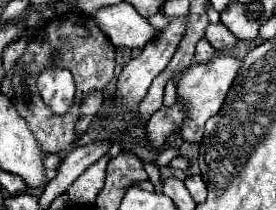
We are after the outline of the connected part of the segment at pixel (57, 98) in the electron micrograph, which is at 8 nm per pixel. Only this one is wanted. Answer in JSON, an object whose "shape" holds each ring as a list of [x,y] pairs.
{"shape":[[[55,63],[51,67],[45,67],[37,75],[37,87],[45,105],[53,113],[65,115],[71,109],[75,99],[75,81],[69,69],[57,67]]]}

